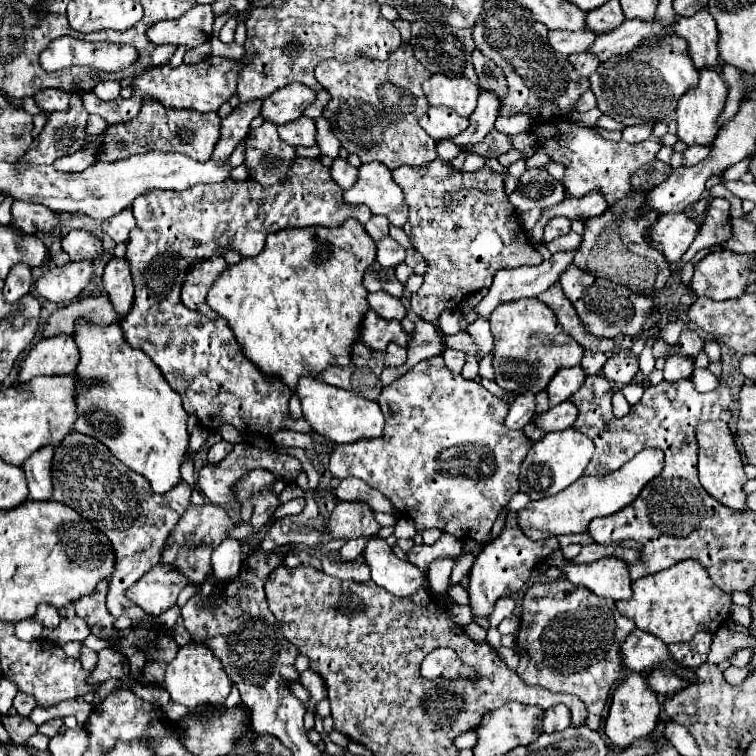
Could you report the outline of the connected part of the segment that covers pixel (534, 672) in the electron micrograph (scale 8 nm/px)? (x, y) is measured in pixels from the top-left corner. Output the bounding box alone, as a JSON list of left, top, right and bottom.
[515,580,635,730]

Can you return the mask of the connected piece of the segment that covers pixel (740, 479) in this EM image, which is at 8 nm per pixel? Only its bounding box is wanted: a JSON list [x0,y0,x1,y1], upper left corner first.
[697,422,747,510]

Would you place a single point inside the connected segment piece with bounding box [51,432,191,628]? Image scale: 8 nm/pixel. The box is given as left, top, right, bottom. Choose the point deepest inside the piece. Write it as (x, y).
(86, 476)

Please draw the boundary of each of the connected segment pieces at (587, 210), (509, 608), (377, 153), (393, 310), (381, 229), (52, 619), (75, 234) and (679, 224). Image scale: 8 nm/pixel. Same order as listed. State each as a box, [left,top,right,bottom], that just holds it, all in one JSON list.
[[531,190,607,242],[489,598,515,626],[315,44,437,170],[367,292,407,322],[365,216,389,240],[35,604,61,628],[61,230,103,260],[649,212,699,262]]

